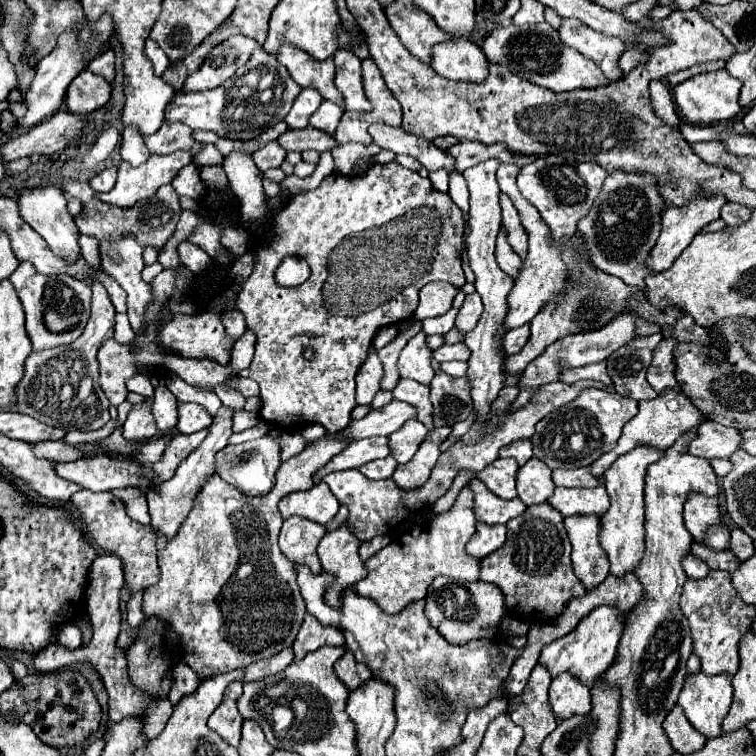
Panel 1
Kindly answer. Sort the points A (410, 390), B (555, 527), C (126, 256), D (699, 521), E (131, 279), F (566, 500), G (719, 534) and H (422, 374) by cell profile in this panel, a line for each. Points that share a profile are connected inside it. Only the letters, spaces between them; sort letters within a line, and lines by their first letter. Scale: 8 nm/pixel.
A
B
C E
D
F
G
H

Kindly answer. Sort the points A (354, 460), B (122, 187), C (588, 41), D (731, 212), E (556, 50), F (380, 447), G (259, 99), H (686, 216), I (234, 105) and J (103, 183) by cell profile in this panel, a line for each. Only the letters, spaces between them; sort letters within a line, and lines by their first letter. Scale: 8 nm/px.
A F
B
C
D
E
G I
H
J

